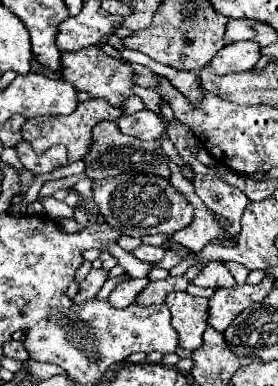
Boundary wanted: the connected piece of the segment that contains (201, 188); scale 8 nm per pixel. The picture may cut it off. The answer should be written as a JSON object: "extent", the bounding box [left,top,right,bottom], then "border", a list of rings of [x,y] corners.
{"extent":[193,175,249,235],"border":[[[193,175],[193,187],[195,193],[203,199],[203,203],[223,215],[229,221],[229,227],[225,227],[227,235],[237,235],[239,233],[239,221],[245,205],[249,199],[235,187],[229,187],[223,179],[213,177],[213,175]]]}

